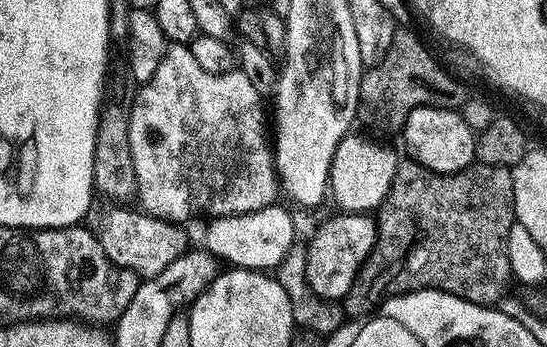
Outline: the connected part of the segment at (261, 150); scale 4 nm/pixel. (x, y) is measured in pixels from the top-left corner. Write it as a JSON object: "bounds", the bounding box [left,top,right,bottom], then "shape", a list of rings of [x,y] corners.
{"bounds":[129,44,279,223],"shape":[[[170,44],[163,55],[163,63],[159,63],[151,79],[147,79],[138,88],[137,95],[133,99],[133,105],[129,108],[129,146],[131,158],[134,160],[136,192],[135,200],[142,210],[164,221],[174,223],[186,223],[192,217],[205,216],[205,219],[215,217],[230,217],[236,213],[250,213],[259,211],[263,207],[274,204],[278,200],[277,187],[279,188],[279,176],[275,160],[275,145],[271,140],[271,129],[265,126],[265,105],[259,92],[255,91],[254,84],[247,79],[247,75],[240,71],[224,73],[223,75],[211,75],[211,71],[203,71],[195,55],[191,55],[188,45]]]}

